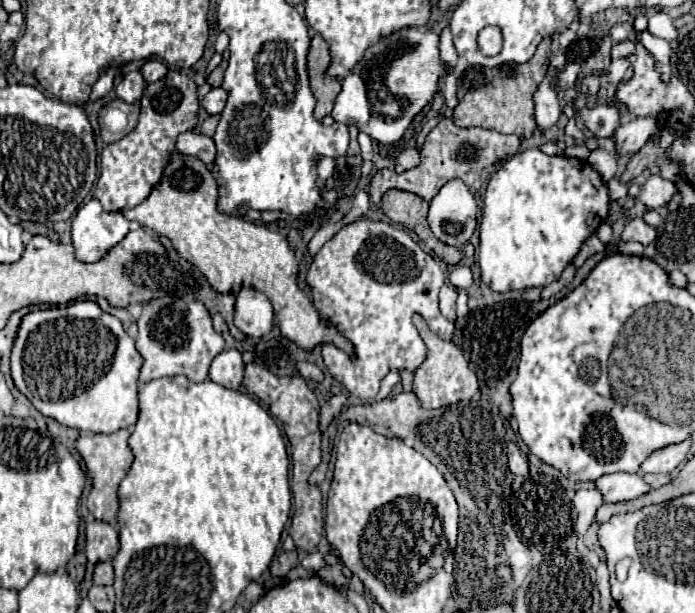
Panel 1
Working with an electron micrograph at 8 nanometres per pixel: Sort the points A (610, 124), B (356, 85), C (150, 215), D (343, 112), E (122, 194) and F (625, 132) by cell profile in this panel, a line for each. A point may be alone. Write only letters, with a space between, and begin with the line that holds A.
A
B D
C
E
F

